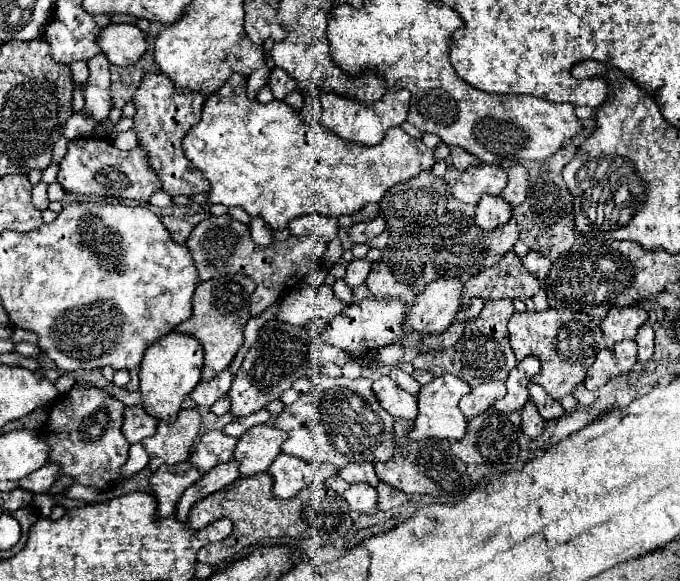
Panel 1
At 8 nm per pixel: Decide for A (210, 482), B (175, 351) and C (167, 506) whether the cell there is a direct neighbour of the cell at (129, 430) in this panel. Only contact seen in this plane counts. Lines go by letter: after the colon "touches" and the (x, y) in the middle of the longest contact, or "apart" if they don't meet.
A: apart
B: touches (149, 413)
C: apart

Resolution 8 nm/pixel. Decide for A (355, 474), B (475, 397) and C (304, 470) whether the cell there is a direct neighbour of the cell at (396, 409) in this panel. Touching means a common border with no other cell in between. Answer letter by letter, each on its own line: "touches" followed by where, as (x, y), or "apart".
A: apart
B: apart
C: apart

